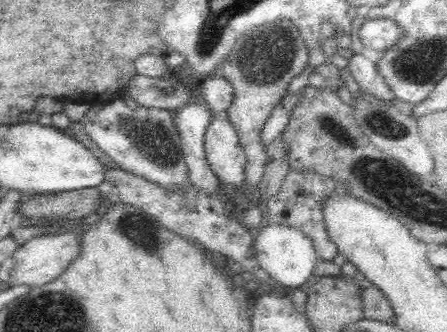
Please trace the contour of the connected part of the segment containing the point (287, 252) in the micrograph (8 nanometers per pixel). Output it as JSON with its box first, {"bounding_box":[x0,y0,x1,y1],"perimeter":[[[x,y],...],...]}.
{"bounding_box":[253,224,316,288],"perimeter":[[[280,224],[263,225],[256,233],[253,251],[260,266],[284,286],[300,288],[314,274],[316,251],[308,236],[298,228]]]}

